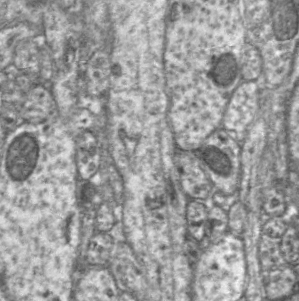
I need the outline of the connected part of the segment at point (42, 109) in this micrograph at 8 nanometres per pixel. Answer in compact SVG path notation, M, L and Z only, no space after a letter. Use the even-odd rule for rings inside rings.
M38 83L26 93L20 117L22 121L39 123L56 113L56 109L56 102L49 85Z

